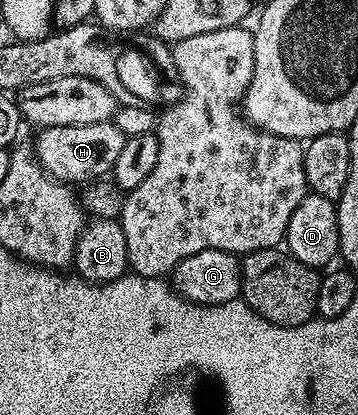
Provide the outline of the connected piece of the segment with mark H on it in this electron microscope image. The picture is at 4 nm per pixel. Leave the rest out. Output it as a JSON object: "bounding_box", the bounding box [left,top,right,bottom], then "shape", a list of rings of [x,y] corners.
{"bounding_box":[33,120,127,183],"shape":[[[114,120],[93,123],[85,127],[49,127],[39,129],[39,138],[33,141],[35,159],[40,167],[59,181],[76,183],[90,182],[92,179],[103,179],[110,174],[113,163],[117,163],[117,155],[121,155],[121,147],[125,147],[127,138],[115,126]]]}

